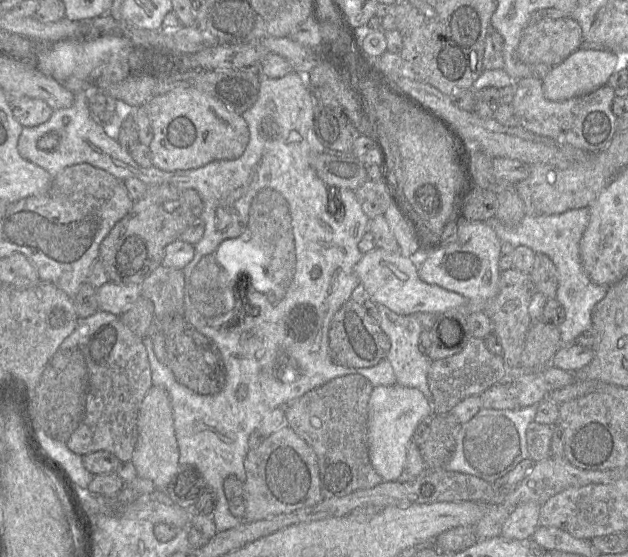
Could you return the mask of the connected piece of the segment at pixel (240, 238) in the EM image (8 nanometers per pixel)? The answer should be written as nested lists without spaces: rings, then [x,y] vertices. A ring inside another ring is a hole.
[[[292,71],[281,78],[262,78],[260,84],[260,91],[258,99],[255,104],[242,114],[249,129],[249,142],[243,154],[234,160],[216,160],[212,161],[200,168],[190,170],[177,170],[177,171],[163,171],[154,166],[150,168],[143,168],[139,166],[130,155],[130,152],[124,149],[116,140],[113,135],[113,130],[103,127],[101,124],[96,123],[90,115],[88,108],[88,95],[89,91],[79,91],[74,94],[74,101],[72,105],[65,109],[54,110],[51,117],[44,123],[34,127],[23,127],[17,143],[17,151],[19,155],[41,167],[47,171],[52,178],[54,178],[60,171],[72,165],[87,163],[93,167],[102,169],[114,177],[125,180],[128,178],[137,178],[143,181],[146,185],[154,184],[169,184],[179,190],[194,189],[196,190],[203,201],[204,207],[200,217],[205,224],[205,231],[202,239],[194,245],[195,255],[191,262],[184,268],[184,309],[183,315],[185,319],[192,324],[197,331],[210,338],[220,350],[225,368],[226,368],[226,383],[222,391],[215,395],[199,395],[181,385],[174,377],[171,370],[165,363],[157,360],[154,348],[153,338],[146,336],[143,338],[150,368],[151,380],[153,386],[162,387],[169,395],[171,407],[173,411],[174,431],[179,448],[179,464],[190,464],[197,467],[203,475],[207,487],[215,492],[224,493],[223,483],[230,475],[235,475],[237,479],[243,483],[246,481],[246,471],[244,467],[244,460],[249,452],[248,441],[251,433],[257,430],[263,418],[277,407],[285,407],[297,398],[301,397],[310,390],[324,385],[325,383],[344,375],[359,374],[367,378],[373,387],[376,386],[392,386],[399,384],[405,387],[416,388],[420,390],[432,404],[432,395],[428,385],[428,372],[432,360],[424,355],[419,348],[419,340],[424,327],[417,320],[415,315],[399,315],[388,307],[377,304],[380,313],[379,325],[382,330],[388,335],[391,340],[391,348],[388,354],[388,359],[382,360],[379,364],[370,368],[350,368],[343,367],[333,362],[329,354],[329,327],[333,316],[341,308],[341,306],[348,300],[355,300],[362,303],[367,299],[366,293],[361,286],[360,279],[355,273],[355,266],[363,257],[363,254],[358,249],[358,243],[363,235],[369,230],[370,218],[363,212],[358,200],[356,199],[353,190],[348,189],[345,192],[343,187],[338,188],[338,195],[341,204],[344,208],[342,220],[336,220],[334,215],[329,211],[329,187],[318,177],[316,171],[310,164],[311,153],[327,153],[330,155],[340,156],[344,155],[343,152],[326,148],[317,138],[314,130],[314,109],[318,100],[312,92],[305,75],[296,71]],[[47,134],[52,134],[52,138],[47,138],[49,147],[51,149],[41,150],[38,148],[37,143],[40,138]]]

